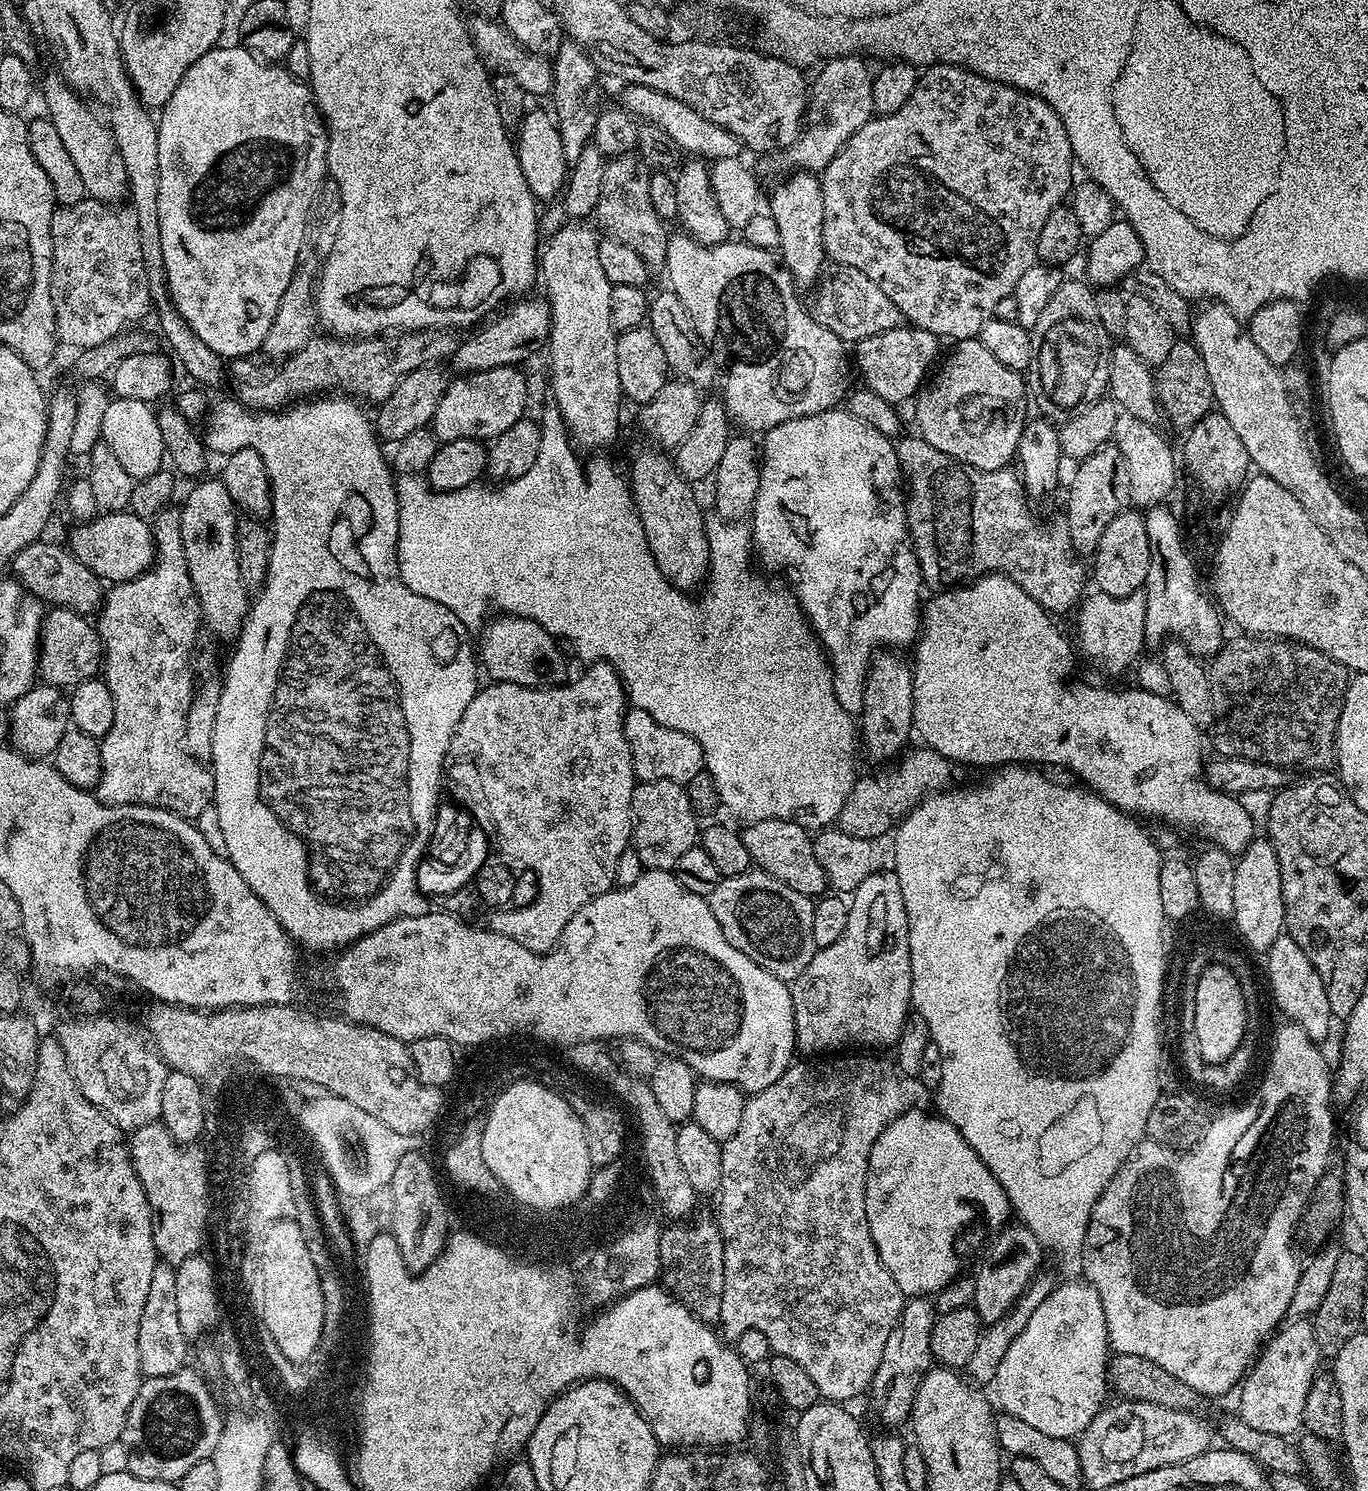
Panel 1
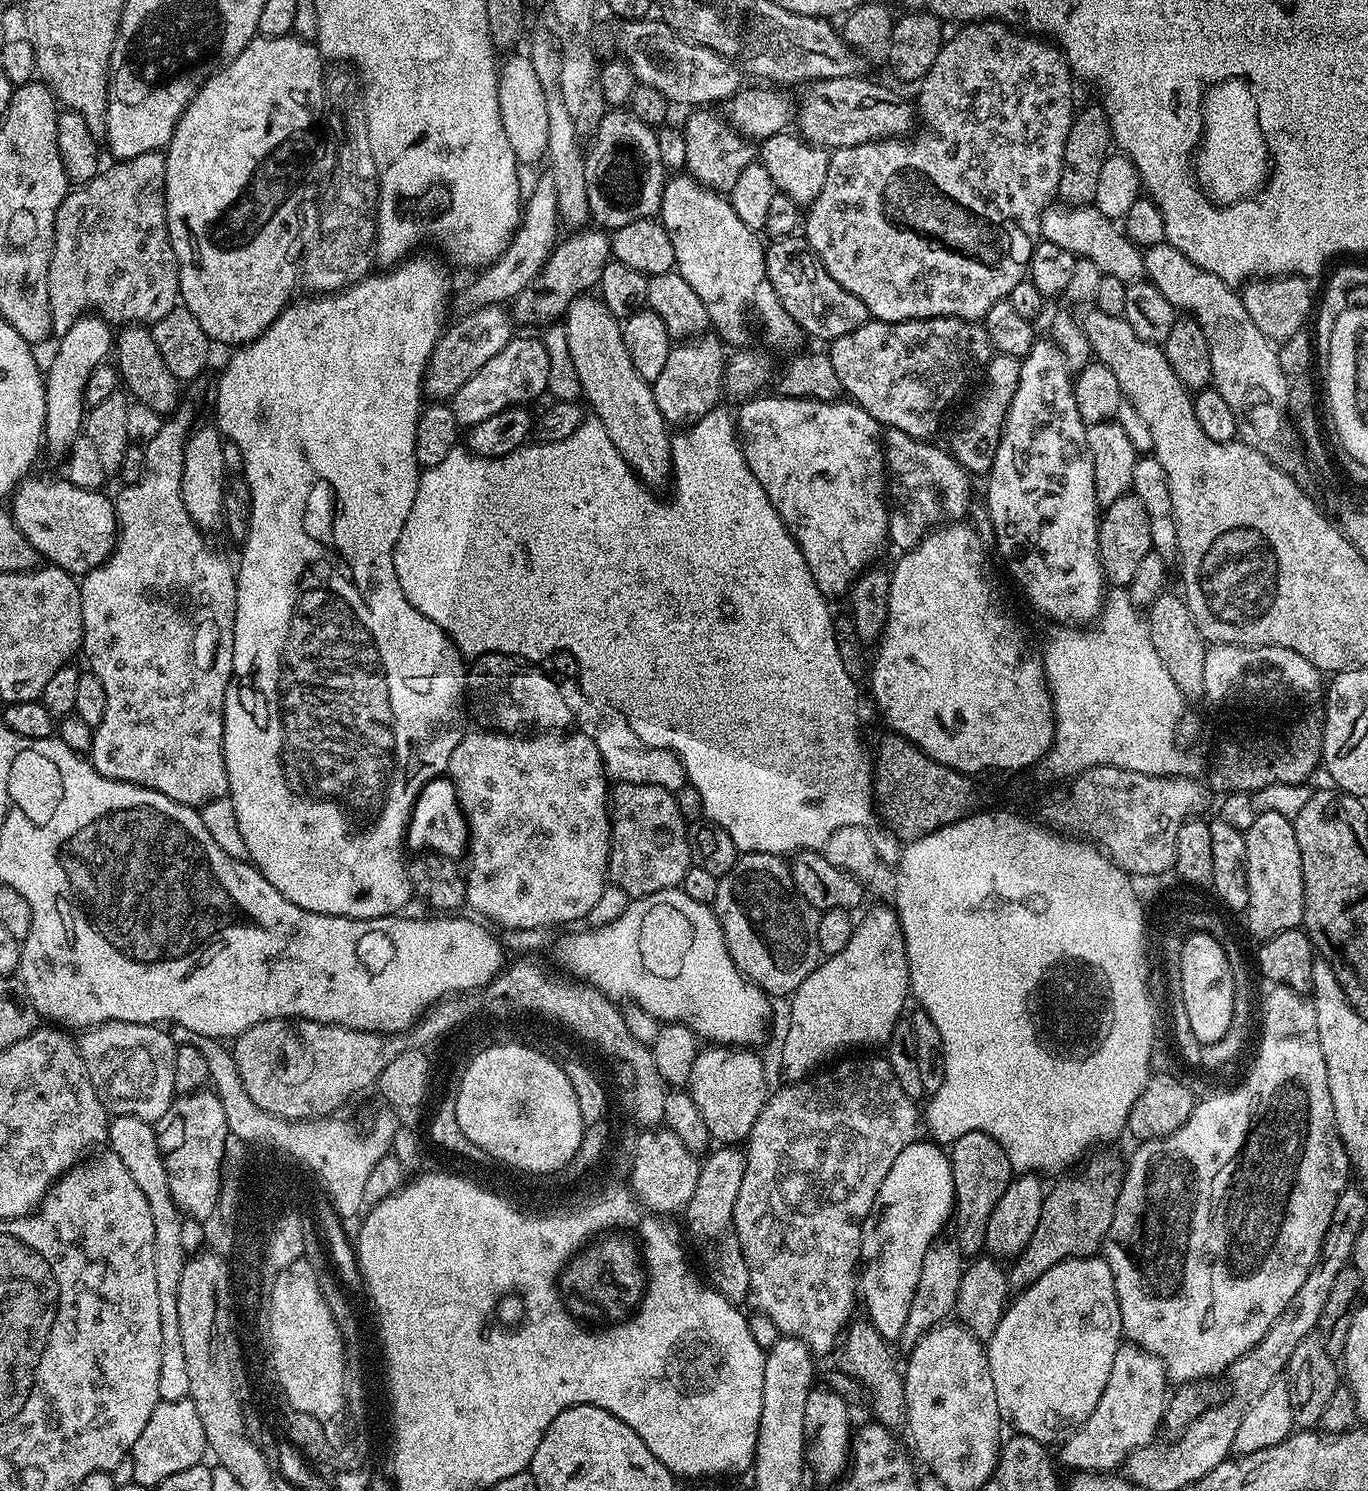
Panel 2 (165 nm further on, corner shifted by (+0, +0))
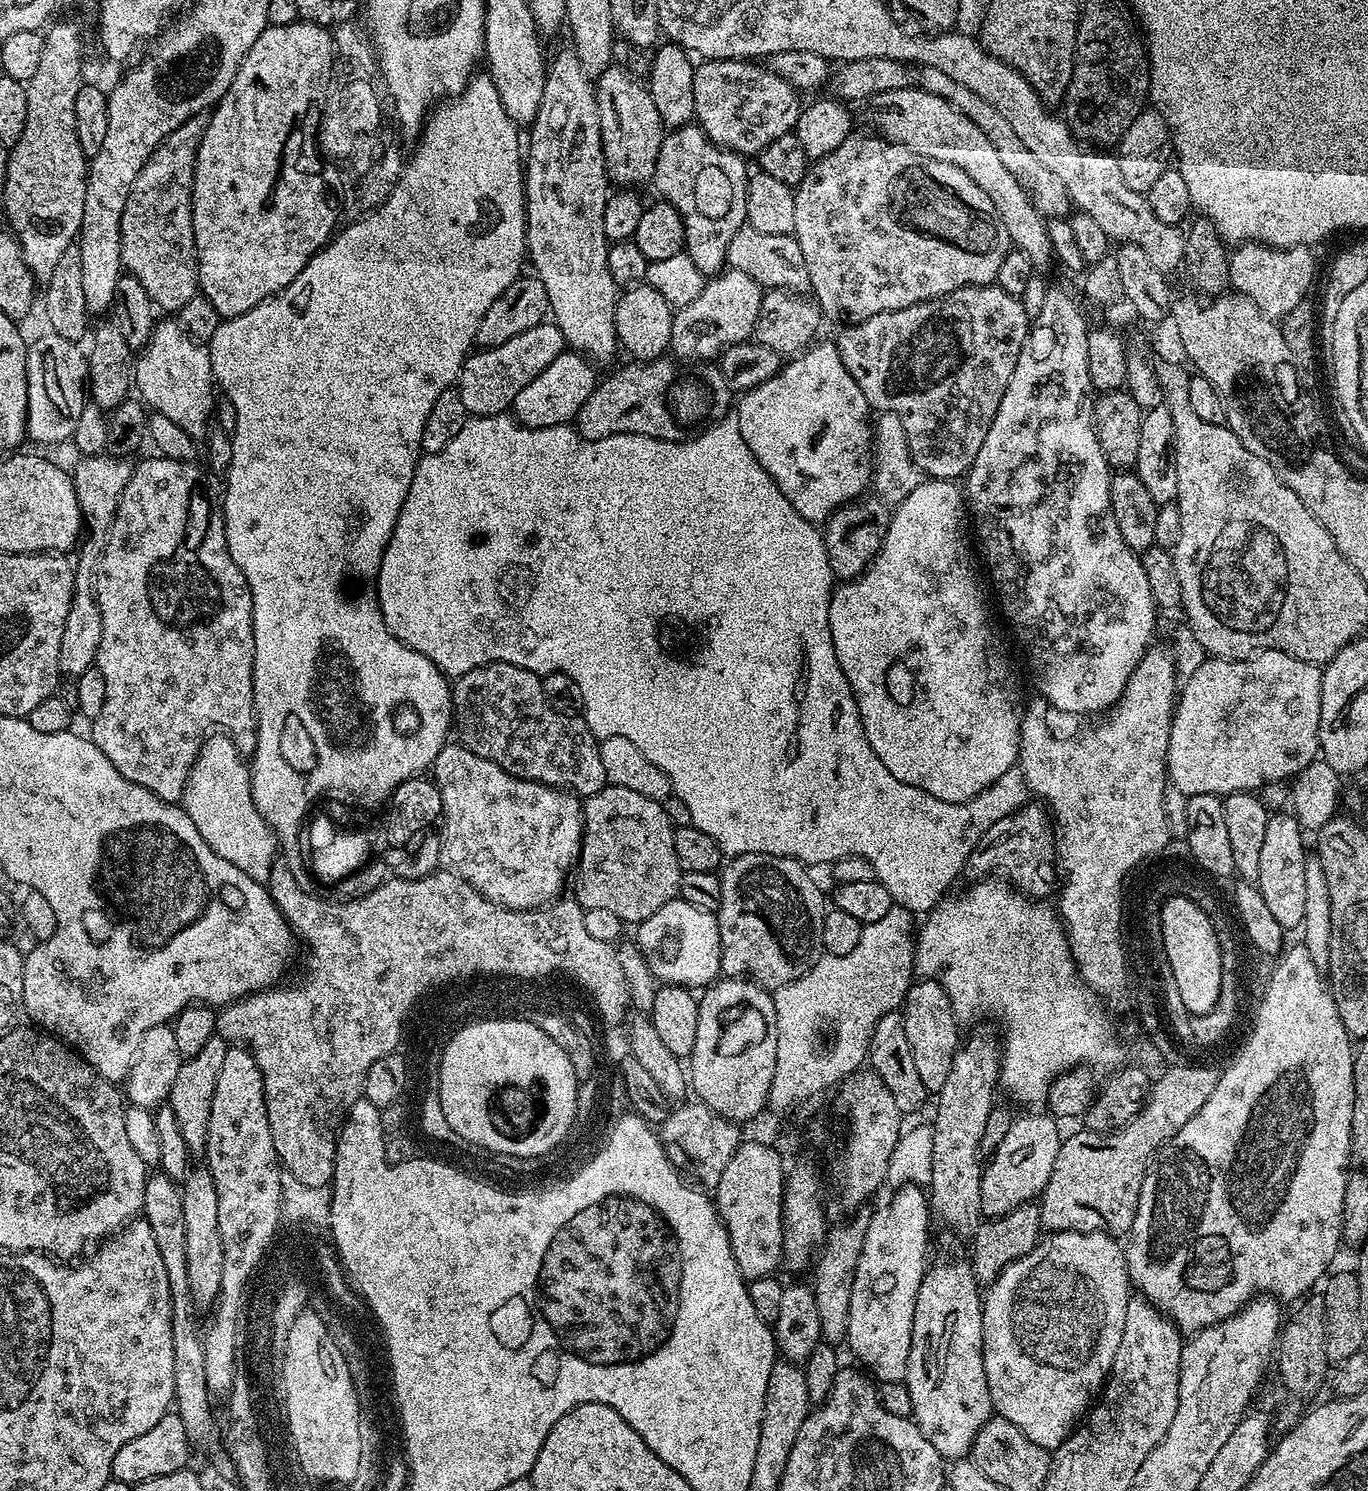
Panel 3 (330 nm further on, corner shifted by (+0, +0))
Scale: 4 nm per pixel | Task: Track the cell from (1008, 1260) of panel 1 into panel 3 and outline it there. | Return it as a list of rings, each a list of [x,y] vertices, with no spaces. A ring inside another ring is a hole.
[[[1028,1110],[1025,1116],[1017,1115],[1010,1130],[1005,1132],[1005,1138],[990,1152],[980,1173],[980,1193],[982,1194],[982,1213],[985,1217],[997,1217],[1010,1214],[1012,1210],[1024,1205],[1031,1205],[1041,1195],[1044,1187],[1050,1181],[1053,1173],[1054,1160],[1058,1155],[1062,1141],[1062,1133],[1055,1116],[1044,1110]]]

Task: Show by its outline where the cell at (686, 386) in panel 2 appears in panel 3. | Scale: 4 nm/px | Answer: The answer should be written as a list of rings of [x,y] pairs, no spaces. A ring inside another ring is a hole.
[[[728,268],[705,283],[694,302],[675,309],[668,343],[671,355],[681,362],[712,362],[730,346],[753,339],[765,289],[750,274]]]

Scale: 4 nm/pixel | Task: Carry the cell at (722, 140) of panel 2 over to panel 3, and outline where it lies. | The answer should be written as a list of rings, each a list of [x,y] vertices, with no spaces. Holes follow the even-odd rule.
[[[704,60],[697,63],[695,69],[695,123],[718,147],[751,158],[770,146],[774,138],[782,138],[795,129],[802,107],[801,93],[792,87],[789,80],[784,80],[763,63]]]

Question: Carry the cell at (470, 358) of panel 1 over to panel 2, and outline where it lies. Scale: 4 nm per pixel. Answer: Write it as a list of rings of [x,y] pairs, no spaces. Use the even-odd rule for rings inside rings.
[[[585,226],[572,232],[569,240],[561,239],[544,264],[544,269],[532,281],[532,287],[522,290],[511,301],[510,311],[513,321],[520,324],[540,324],[547,326],[559,321],[567,313],[577,296],[599,285],[602,270],[606,270],[612,259],[612,238],[599,226]]]

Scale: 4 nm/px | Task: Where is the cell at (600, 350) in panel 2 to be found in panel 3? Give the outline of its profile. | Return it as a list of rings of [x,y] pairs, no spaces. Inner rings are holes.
[[[565,50],[551,57],[544,78],[544,93],[534,123],[526,132],[526,175],[524,202],[528,214],[527,255],[535,275],[546,286],[548,307],[554,323],[564,335],[569,349],[588,357],[589,361],[608,360],[618,352],[614,310],[618,285],[610,278],[606,266],[609,241],[602,218],[610,195],[608,171],[604,168],[604,151],[600,133],[600,115],[593,81],[584,73],[575,52]]]

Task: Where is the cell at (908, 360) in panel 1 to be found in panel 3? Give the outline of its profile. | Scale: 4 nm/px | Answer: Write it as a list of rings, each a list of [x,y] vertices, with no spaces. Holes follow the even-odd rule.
[[[995,283],[954,290],[948,296],[927,300],[906,310],[874,314],[861,324],[848,324],[834,340],[842,366],[850,370],[850,378],[858,382],[858,390],[866,394],[866,402],[877,413],[893,412],[902,418],[906,430],[908,452],[925,477],[955,481],[971,468],[986,434],[998,414],[1002,394],[1010,386],[1018,354],[1028,337],[1030,319],[1023,309],[1021,297],[1012,296]]]

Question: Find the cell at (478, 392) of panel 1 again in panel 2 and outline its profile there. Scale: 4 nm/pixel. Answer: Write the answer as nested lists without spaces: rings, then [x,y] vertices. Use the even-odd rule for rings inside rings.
[[[517,335],[509,344],[502,346],[458,394],[450,401],[456,423],[461,426],[471,426],[478,422],[486,422],[490,414],[498,414],[507,408],[527,405],[527,400],[536,400],[548,388],[548,379],[552,376],[554,362],[550,354],[546,354],[543,339],[532,336]]]

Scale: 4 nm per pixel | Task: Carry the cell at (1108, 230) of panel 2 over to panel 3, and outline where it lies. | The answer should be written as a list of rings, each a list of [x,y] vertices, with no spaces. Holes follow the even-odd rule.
[[[922,66],[916,74],[916,84],[926,90],[927,93],[938,94],[944,101],[954,105],[960,113],[965,114],[966,118],[970,118],[972,122],[980,130],[986,134],[990,144],[997,151],[997,155],[1001,159],[1001,163],[1005,165],[1006,170],[1014,175],[1019,185],[1026,190],[1028,197],[1031,199],[1032,205],[1045,219],[1061,219],[1067,217],[1072,208],[1069,195],[1066,192],[1066,186],[1063,185],[1059,177],[1056,177],[1052,170],[1047,169],[1045,165],[1025,145],[1021,138],[1012,129],[1010,122],[1007,122],[998,110],[981,98],[969,87],[962,86],[960,82],[956,82],[952,78],[947,77],[942,70],[937,67]]]

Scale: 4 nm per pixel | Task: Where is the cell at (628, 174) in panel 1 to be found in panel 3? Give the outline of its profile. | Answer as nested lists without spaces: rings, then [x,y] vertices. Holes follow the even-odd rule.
[[[620,66],[607,68],[595,77],[594,87],[600,115],[604,168],[608,171],[609,181],[628,190],[635,189],[635,184],[647,185],[656,169],[666,135],[662,118],[658,118],[658,110],[654,106],[654,98],[637,77]]]

